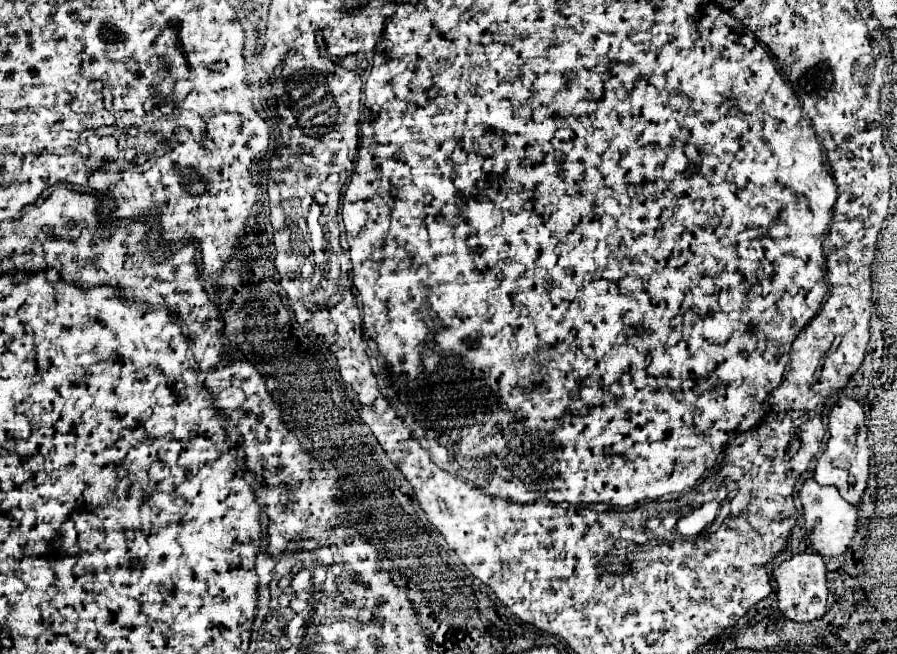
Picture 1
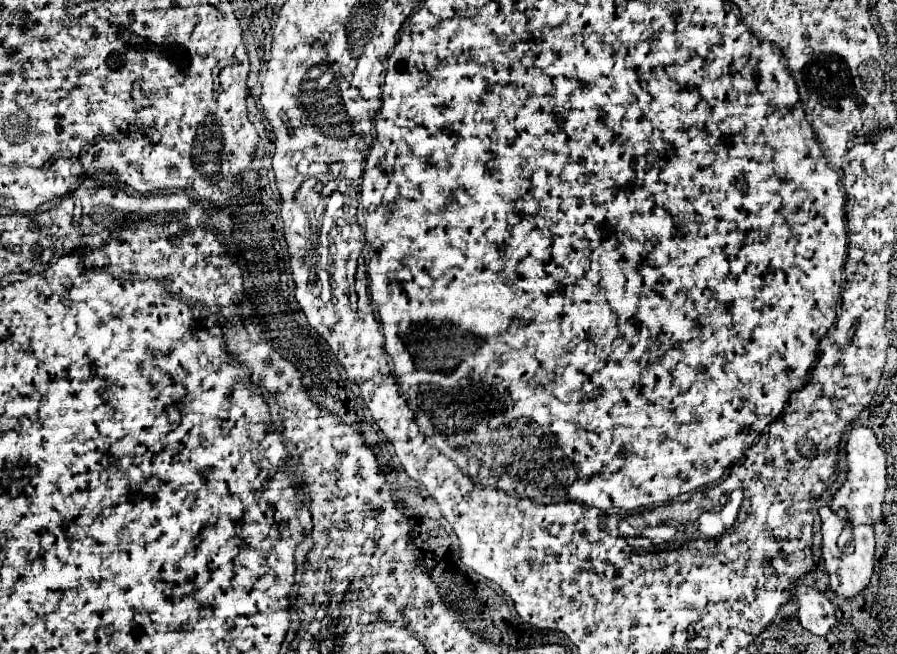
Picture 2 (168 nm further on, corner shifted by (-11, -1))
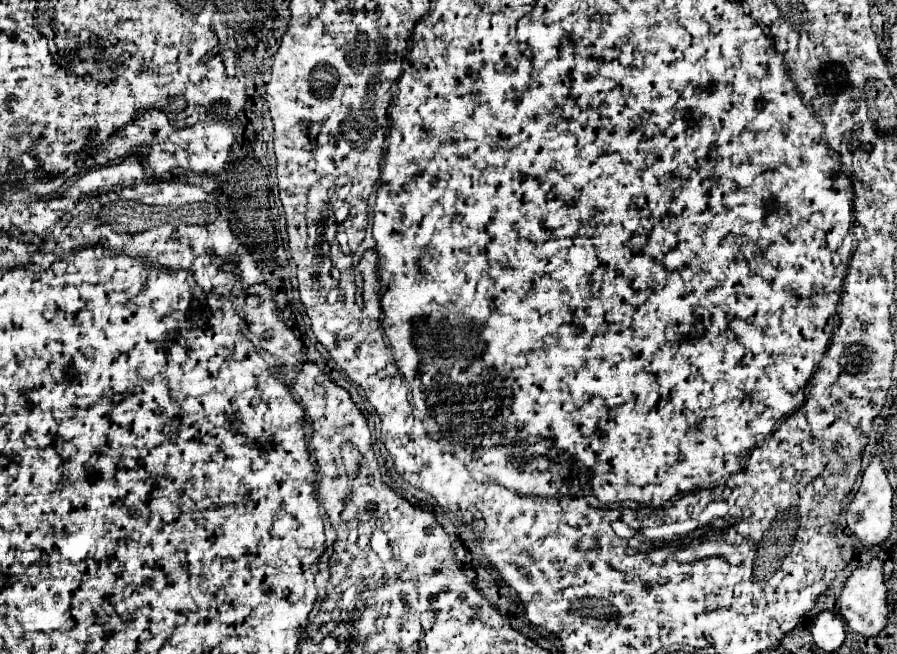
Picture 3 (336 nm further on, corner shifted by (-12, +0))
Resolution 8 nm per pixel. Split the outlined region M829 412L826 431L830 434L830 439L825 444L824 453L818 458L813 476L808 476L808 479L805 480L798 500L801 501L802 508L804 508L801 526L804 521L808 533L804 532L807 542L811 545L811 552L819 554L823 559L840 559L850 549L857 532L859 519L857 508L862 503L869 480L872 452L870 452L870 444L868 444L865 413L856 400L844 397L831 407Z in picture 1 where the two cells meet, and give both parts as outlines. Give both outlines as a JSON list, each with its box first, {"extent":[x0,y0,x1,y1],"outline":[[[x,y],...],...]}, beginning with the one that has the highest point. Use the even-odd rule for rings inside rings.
[{"extent":[813,397,872,509],"outline":[[[844,397],[830,409],[826,431],[830,434],[822,456],[818,458],[813,477],[820,486],[833,486],[840,496],[856,509],[862,503],[870,474],[872,452],[868,444],[865,413],[853,398]]]},{"extent":[798,476,858,559],"outline":[[[813,476],[807,478],[799,492],[798,500],[801,501],[802,508],[804,508],[801,526],[804,521],[808,533],[804,532],[807,542],[811,545],[810,550],[819,554],[823,559],[840,559],[850,549],[857,532],[858,509],[848,504],[833,486],[820,486]]]}]

